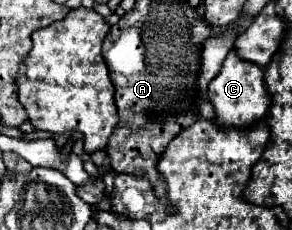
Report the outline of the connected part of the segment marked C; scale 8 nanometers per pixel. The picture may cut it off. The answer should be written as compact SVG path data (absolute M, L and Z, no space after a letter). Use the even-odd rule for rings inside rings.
M231 48L231 52L227 54L223 68L219 70L219 74L209 82L209 90L207 96L211 100L211 104L215 106L215 122L219 122L221 126L249 126L257 120L261 120L269 106L271 106L271 94L267 94L267 86L263 86L263 68L243 60L235 48Z

